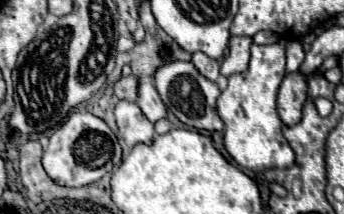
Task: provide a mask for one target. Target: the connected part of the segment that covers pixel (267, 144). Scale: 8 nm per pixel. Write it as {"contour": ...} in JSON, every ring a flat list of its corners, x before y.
{"contour":[[279,39,273,45,251,47,249,69,229,77,229,87,217,99,217,111,225,123,225,149,229,155,251,171,269,167,287,169,295,161,295,153,281,133,281,119,277,115,277,89,285,77,285,47,287,39]]}

